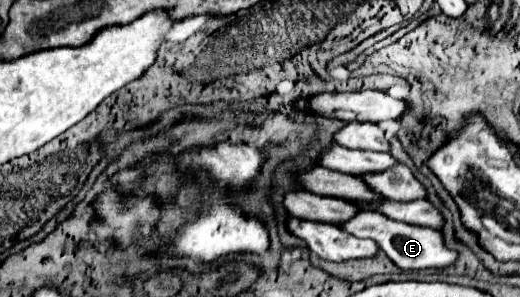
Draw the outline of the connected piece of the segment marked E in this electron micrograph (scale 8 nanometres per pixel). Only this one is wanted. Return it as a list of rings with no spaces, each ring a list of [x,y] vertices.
[[[362,211],[340,227],[344,231],[352,233],[354,237],[374,239],[380,245],[380,249],[400,269],[446,269],[446,267],[454,265],[460,257],[460,253],[456,249],[450,249],[446,245],[442,231],[436,231],[436,229],[430,229],[430,227],[418,227],[418,225],[410,225],[410,223],[402,223],[402,221],[394,221],[394,219],[384,217],[382,213]]]

